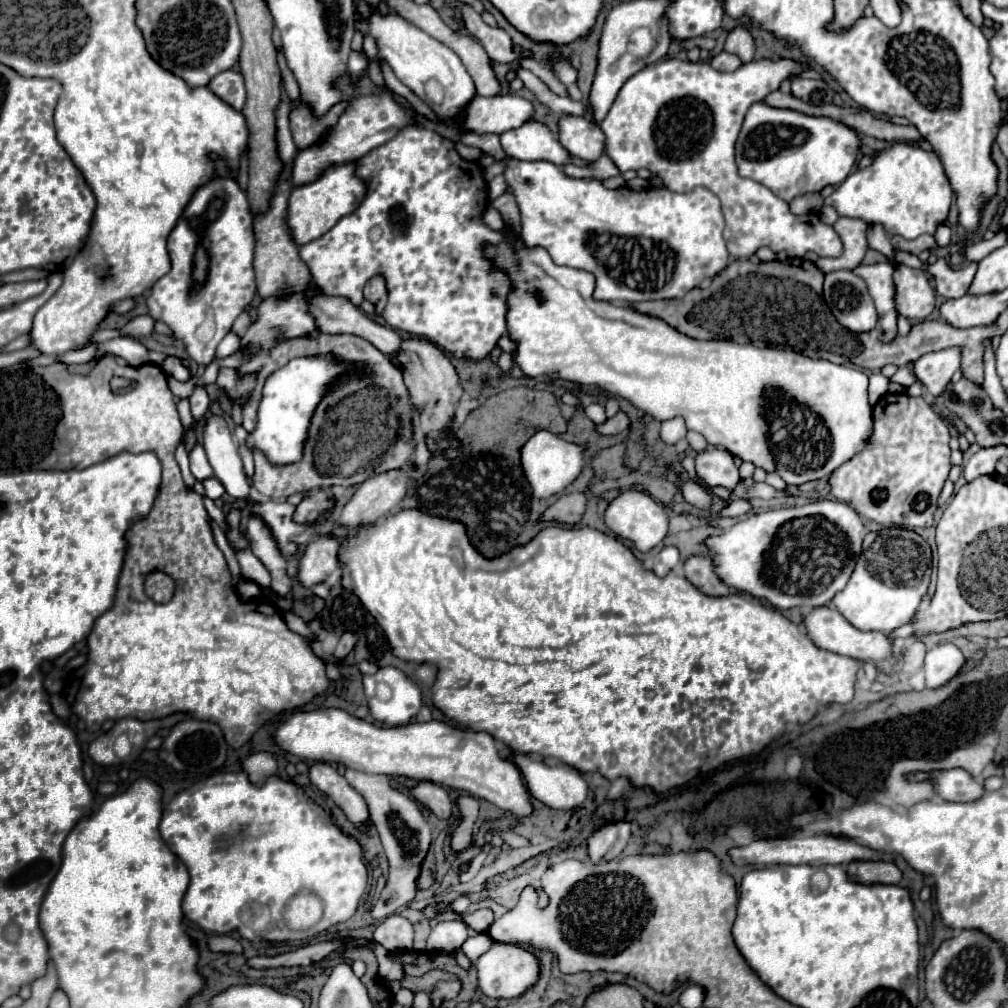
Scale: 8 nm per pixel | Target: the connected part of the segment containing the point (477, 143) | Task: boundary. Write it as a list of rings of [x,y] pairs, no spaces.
[[[464,133],[464,135],[462,135],[462,141],[464,141],[466,145],[474,145],[474,147],[478,147],[482,153],[492,155],[496,161],[498,161],[498,159],[502,159],[502,157],[506,157],[506,155],[504,155],[504,151],[502,151],[502,147],[500,147],[498,135],[494,135],[494,133],[490,133],[490,135]]]

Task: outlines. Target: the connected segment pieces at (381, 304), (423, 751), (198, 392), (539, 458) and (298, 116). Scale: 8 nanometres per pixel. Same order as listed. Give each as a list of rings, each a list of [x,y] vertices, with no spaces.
[[[372,277],[366,287],[364,287],[364,299],[368,299],[370,303],[374,303],[376,307],[376,315],[382,315],[384,307],[386,307],[386,285],[382,277]]]
[[[318,709],[310,713],[294,711],[284,719],[276,729],[276,743],[304,761],[322,761],[330,765],[342,763],[356,771],[428,779],[442,787],[468,791],[474,797],[506,809],[506,813],[514,817],[532,817],[534,813],[530,793],[522,783],[518,767],[498,755],[494,737],[488,733],[456,729],[442,721],[378,727],[352,717],[342,709]]]
[[[198,385],[194,389],[194,393],[190,395],[190,409],[192,409],[192,417],[196,423],[206,417],[208,409],[210,409],[210,395],[204,385]]]
[[[536,431],[520,449],[520,465],[522,465],[522,473],[526,477],[526,481],[532,487],[532,495],[536,499],[548,499],[552,495],[562,493],[586,467],[586,459],[584,459],[584,445],[578,443],[570,443],[550,431]]]
[[[338,103],[328,111],[328,115],[316,119],[306,105],[294,107],[290,113],[290,127],[292,127],[292,135],[298,149],[304,149],[314,141],[318,141],[324,135],[324,131],[336,123],[336,119],[344,109],[346,109],[346,103]]]

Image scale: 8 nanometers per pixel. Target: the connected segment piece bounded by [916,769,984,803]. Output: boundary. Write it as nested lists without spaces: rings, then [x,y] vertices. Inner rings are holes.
[[[950,769],[944,771],[944,775],[916,775],[916,779],[934,777],[938,795],[944,801],[956,801],[956,803],[970,803],[984,795],[984,785],[978,783],[974,777],[970,777],[964,769]]]

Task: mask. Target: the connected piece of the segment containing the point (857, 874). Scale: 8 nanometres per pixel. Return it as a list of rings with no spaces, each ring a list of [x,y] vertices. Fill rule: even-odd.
[[[850,863],[846,873],[862,885],[898,885],[902,873],[894,863]]]

